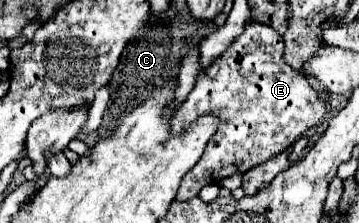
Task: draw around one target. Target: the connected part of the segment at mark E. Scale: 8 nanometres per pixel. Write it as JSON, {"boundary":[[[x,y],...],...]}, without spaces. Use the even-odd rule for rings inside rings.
{"boundary":[[[248,21],[244,33],[236,37],[230,49],[224,51],[196,79],[192,93],[176,109],[174,119],[170,121],[170,131],[174,135],[182,135],[184,127],[190,127],[202,115],[214,115],[220,119],[220,123],[218,123],[218,131],[210,137],[202,159],[184,175],[176,199],[184,199],[184,197],[192,199],[208,183],[218,183],[220,179],[232,177],[236,173],[246,173],[254,165],[266,163],[268,159],[286,151],[304,131],[314,127],[324,117],[326,109],[324,109],[324,103],[318,101],[318,93],[312,89],[312,85],[304,77],[298,77],[298,73],[282,61],[282,49],[284,49],[282,37],[274,29],[256,21]]]}

